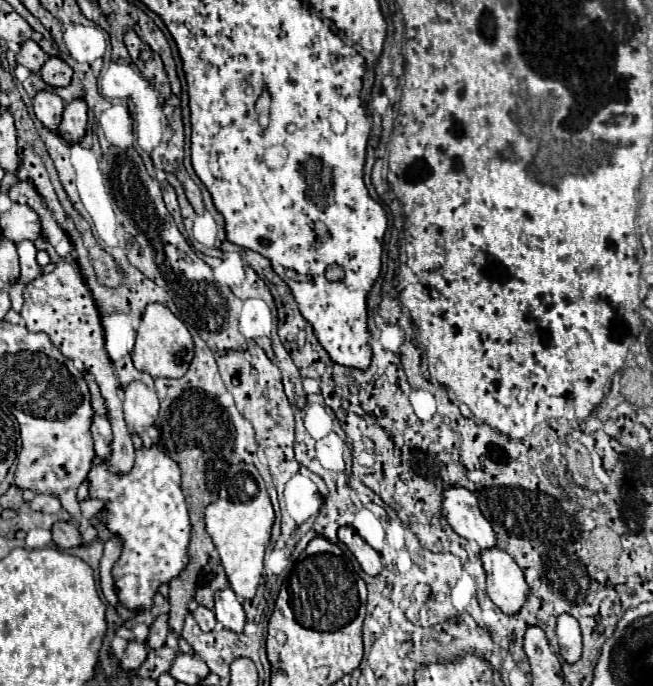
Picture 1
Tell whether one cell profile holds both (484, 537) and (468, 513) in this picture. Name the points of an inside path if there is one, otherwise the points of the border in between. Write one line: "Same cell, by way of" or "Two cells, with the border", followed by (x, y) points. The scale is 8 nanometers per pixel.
Same cell, by way of (471, 526)

